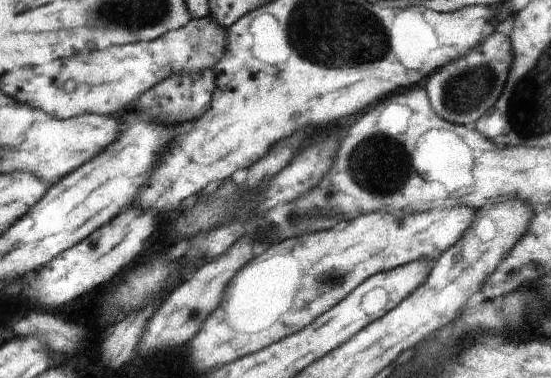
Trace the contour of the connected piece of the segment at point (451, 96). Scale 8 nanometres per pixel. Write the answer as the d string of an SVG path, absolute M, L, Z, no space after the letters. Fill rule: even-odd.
M496 31L468 54L449 62L429 77L427 91L432 108L440 118L452 124L473 125L487 112L493 110L508 81L513 60L512 41Z

